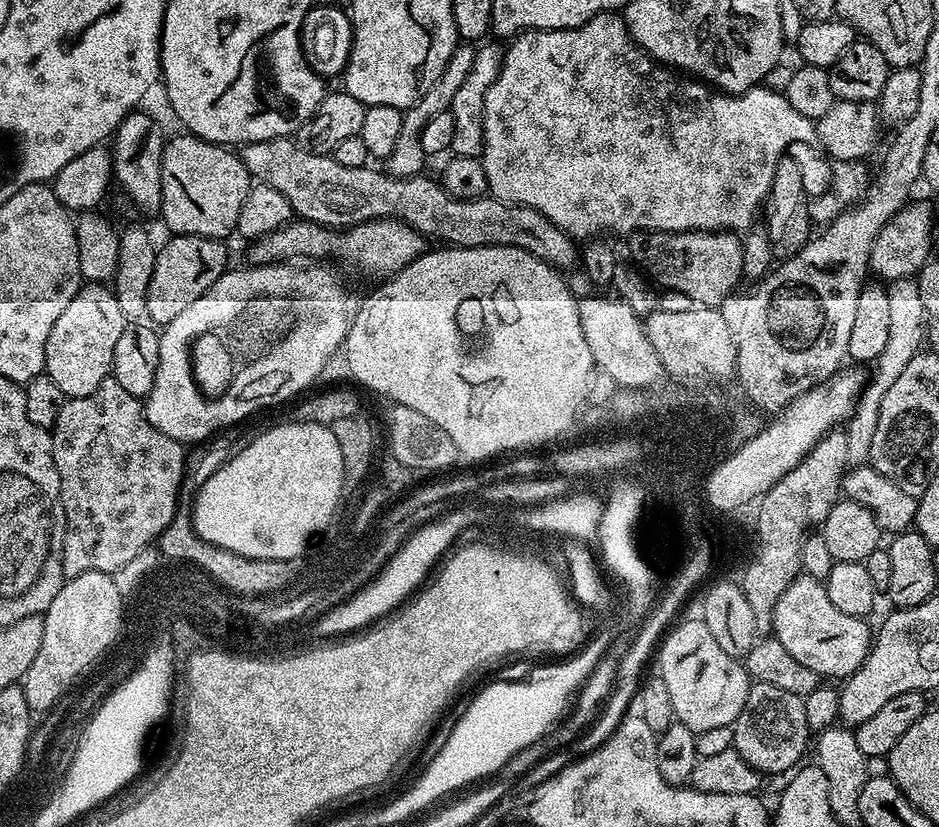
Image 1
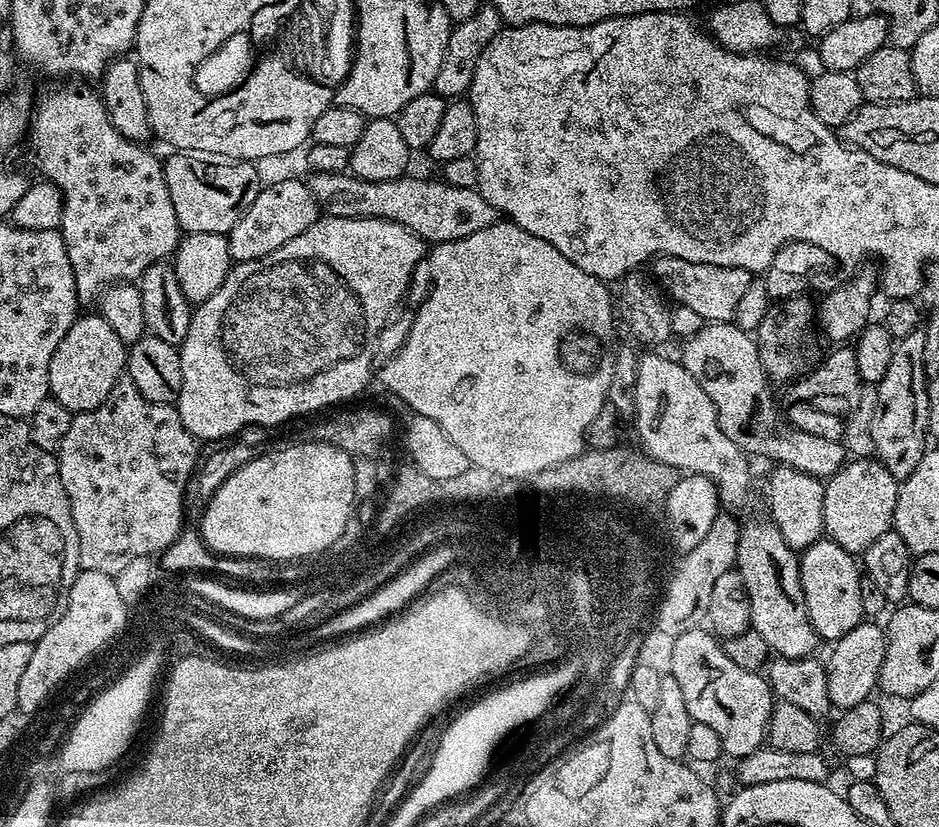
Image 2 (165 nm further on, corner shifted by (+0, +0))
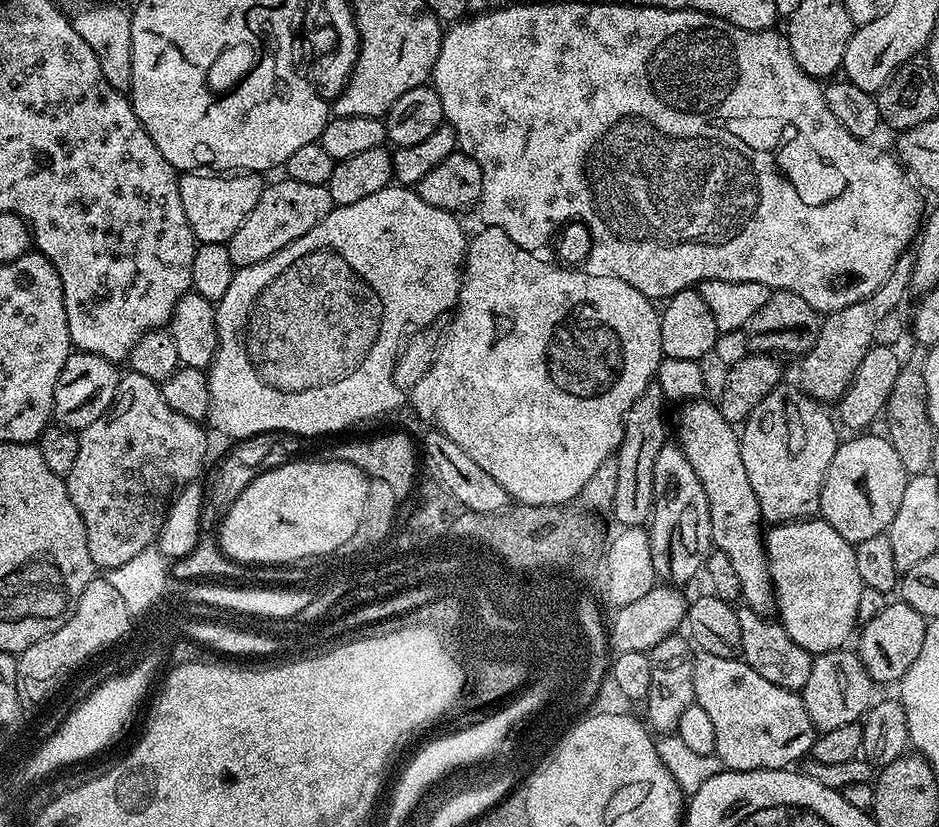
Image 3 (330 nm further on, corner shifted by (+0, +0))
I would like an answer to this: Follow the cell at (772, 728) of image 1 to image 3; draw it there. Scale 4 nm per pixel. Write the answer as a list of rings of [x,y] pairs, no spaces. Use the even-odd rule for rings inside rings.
[[[843,647],[813,655],[810,678],[806,681],[802,695],[806,714],[810,714],[810,722],[817,733],[863,721],[874,703],[872,688],[874,689],[874,682],[855,651]]]

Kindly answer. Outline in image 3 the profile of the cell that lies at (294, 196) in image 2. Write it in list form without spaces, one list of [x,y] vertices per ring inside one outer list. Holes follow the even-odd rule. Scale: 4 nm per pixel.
[[[280,178],[277,184],[269,183],[264,189],[264,193],[258,198],[254,210],[246,214],[242,226],[231,236],[227,242],[228,253],[236,268],[254,266],[290,246],[302,234],[306,234],[326,214],[332,211],[334,205],[330,198],[330,190],[327,186],[309,186],[307,182],[294,182],[287,178]]]

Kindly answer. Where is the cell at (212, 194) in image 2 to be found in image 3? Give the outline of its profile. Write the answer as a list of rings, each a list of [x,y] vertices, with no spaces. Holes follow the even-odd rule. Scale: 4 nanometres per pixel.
[[[200,170],[183,173],[179,177],[182,210],[186,210],[186,222],[190,222],[190,230],[197,241],[200,244],[227,244],[264,193],[264,179],[263,175],[245,171],[239,174],[205,174]]]

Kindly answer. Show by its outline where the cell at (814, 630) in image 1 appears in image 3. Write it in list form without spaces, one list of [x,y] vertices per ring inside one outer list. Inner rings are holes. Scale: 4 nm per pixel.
[[[693,399],[679,405],[674,440],[689,459],[706,492],[712,543],[715,551],[726,554],[734,565],[743,603],[759,616],[771,617],[776,612],[776,594],[772,591],[768,554],[764,551],[765,533],[762,528],[760,532],[762,521],[758,498],[754,498],[746,466],[742,463],[740,437],[737,429],[722,418],[719,407],[706,399]]]

